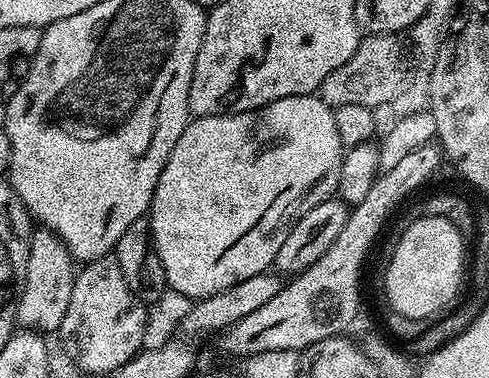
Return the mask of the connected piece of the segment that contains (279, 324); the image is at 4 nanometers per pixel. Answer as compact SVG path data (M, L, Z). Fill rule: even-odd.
M430 142L411 150L411 154L404 156L395 166L384 169L371 186L367 198L363 198L363 202L352 205L347 218L347 226L343 226L343 230L335 238L335 242L331 242L327 254L323 254L323 258L319 258L319 262L315 262L307 270L298 272L296 276L284 283L279 294L275 294L275 298L268 300L264 306L259 306L259 310L254 310L252 314L243 314L243 318L239 318L239 322L235 322L221 331L216 337L218 346L227 355L238 356L238 358L263 354L267 350L291 350L300 353L302 350L310 348L315 342L323 342L323 338L348 333L350 331L349 323L356 318L357 311L361 308L361 267L364 266L365 259L368 258L369 251L372 250L373 243L377 240L377 235L382 231L381 236L386 231L391 220L389 215L401 203L404 205L410 199L408 196L425 179L429 180L432 177L433 171L441 161L443 161L443 153L440 147L436 143Z

